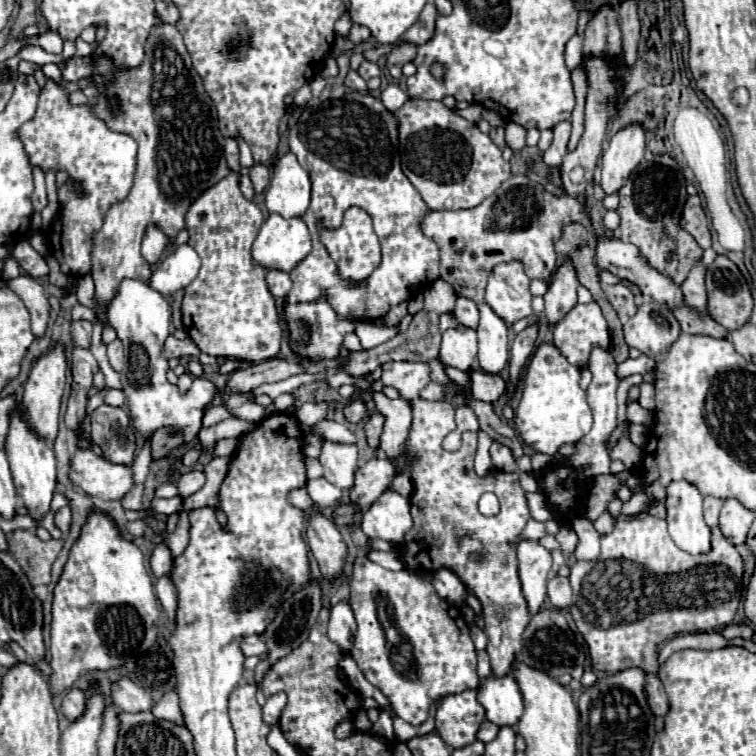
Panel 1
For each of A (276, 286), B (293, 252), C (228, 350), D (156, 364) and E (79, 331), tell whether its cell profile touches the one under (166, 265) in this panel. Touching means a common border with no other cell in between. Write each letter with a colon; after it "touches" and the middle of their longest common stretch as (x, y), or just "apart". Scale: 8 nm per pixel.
A: apart
B: apart
C: touches (199, 267)
D: touches (157, 291)
E: apart

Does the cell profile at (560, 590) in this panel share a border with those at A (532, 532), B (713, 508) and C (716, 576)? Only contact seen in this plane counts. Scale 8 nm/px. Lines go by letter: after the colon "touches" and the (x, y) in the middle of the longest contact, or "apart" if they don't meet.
A: apart
B: apart
C: touches (571, 590)

